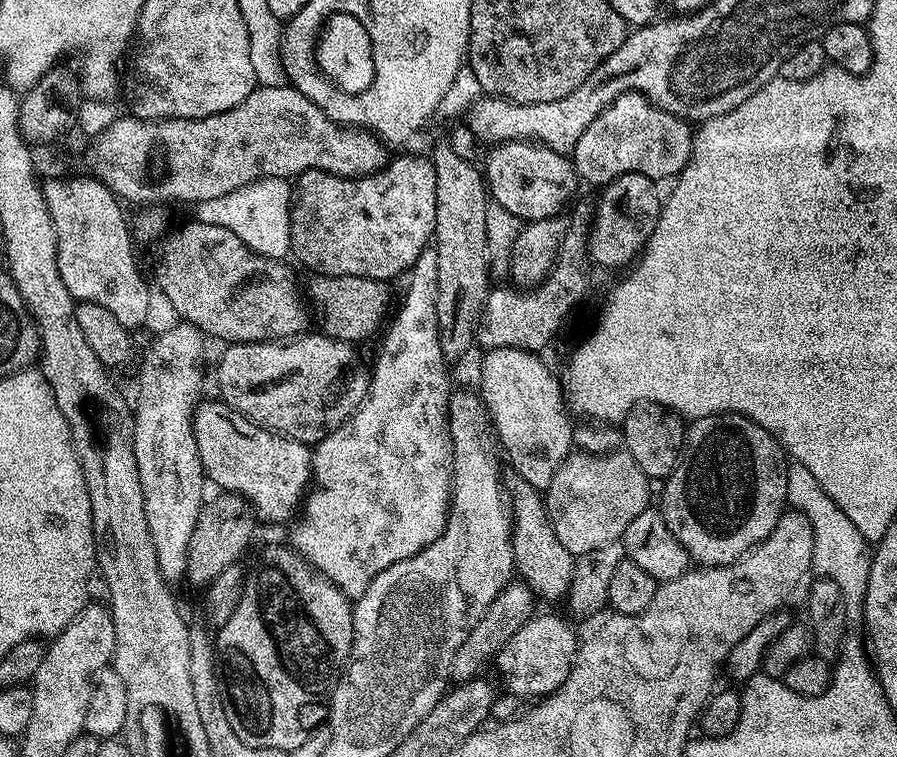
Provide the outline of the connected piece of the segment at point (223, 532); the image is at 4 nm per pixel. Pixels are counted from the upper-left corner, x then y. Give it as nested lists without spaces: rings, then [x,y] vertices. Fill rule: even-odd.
[[[221,491],[201,507],[198,522],[190,536],[190,546],[187,547],[187,581],[201,584],[211,583],[211,580],[226,568],[235,563],[245,550],[257,517],[247,499],[236,495],[235,492]]]

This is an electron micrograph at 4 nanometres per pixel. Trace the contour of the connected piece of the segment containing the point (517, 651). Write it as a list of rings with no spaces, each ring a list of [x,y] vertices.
[[[536,614],[501,645],[494,657],[494,665],[504,679],[504,688],[516,698],[543,698],[566,680],[577,647],[578,636],[572,633],[572,628],[566,621],[559,620],[556,616]]]

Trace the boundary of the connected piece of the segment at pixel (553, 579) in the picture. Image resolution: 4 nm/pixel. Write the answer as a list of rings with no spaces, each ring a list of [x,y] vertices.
[[[513,475],[512,481],[509,482],[506,488],[512,491],[510,494],[510,525],[511,525],[511,546],[512,546],[512,561],[513,567],[525,584],[532,589],[533,593],[540,599],[546,600],[560,599],[567,593],[568,585],[571,583],[572,566],[574,556],[564,548],[554,533],[551,522],[548,520],[547,506],[545,497],[534,486],[530,486],[520,476]]]

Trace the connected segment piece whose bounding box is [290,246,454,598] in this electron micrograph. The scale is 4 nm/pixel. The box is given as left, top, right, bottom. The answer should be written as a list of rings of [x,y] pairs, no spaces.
[[[435,247],[425,248],[416,263],[412,265],[407,273],[406,280],[409,280],[408,293],[404,296],[404,301],[400,304],[400,313],[396,317],[391,317],[387,325],[388,333],[384,336],[384,341],[380,344],[380,353],[376,356],[376,365],[373,363],[370,368],[370,379],[368,382],[368,394],[359,408],[353,412],[352,417],[342,426],[338,426],[328,436],[323,436],[319,444],[312,448],[311,461],[311,488],[312,493],[305,495],[302,500],[302,510],[300,521],[292,528],[291,547],[299,552],[305,563],[309,564],[324,576],[329,583],[333,584],[343,596],[349,598],[359,598],[374,582],[382,570],[394,566],[394,562],[402,562],[406,558],[414,558],[430,542],[434,542],[442,534],[442,530],[448,521],[448,506],[452,503],[452,439],[448,429],[448,399],[454,391],[454,385],[448,381],[449,361],[444,359],[442,346],[438,342],[438,306],[436,305],[436,295],[438,294],[438,258],[436,257]]]

